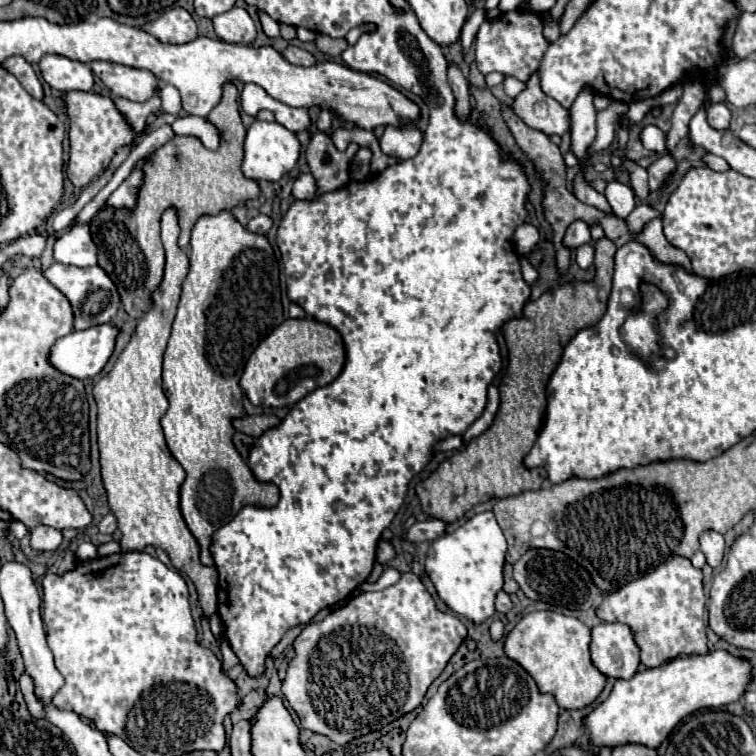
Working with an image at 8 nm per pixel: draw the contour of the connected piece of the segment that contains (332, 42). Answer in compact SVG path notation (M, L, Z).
M317 35L315 45L317 45L317 49L323 51L325 55L335 57L335 55L341 55L341 53L345 51L347 41L345 41L345 39L331 39L329 35Z

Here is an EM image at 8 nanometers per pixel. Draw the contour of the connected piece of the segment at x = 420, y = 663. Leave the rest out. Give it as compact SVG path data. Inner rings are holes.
M403 573L399 583L383 591L361 593L349 599L347 605L335 609L323 621L303 627L303 631L293 642L295 656L282 681L282 692L293 711L301 717L299 721L305 729L325 735L337 745L345 745L351 739L377 731L419 707L425 691L443 673L447 661L455 655L465 637L467 627L463 625L463 621L451 613L439 611L421 579L413 573ZM310 661L319 661L319 709L315 709L309 695Z

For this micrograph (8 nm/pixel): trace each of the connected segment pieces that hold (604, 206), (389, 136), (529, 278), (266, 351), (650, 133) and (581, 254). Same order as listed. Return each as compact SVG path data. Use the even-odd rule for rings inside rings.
M577 177L575 179L575 197L581 201L581 203L585 203L585 205L593 205L593 207L597 207L597 209L601 209L601 211L605 211L605 213L613 213L611 211L611 207L609 207L609 203L607 203L607 199L605 199L605 195L601 195L601 193L597 193L593 187L589 187L585 181L583 181L583 177Z
M387 125L379 139L381 151L391 157L397 157L397 159L415 157L421 143L423 143L421 129L411 127L411 125L405 125L405 127Z
M521 257L521 269L523 278L528 285L532 285L538 279L537 270L525 257Z
M311 317L287 319L251 353L239 385L253 405L293 407L307 393L329 385L341 373L343 363L345 347L333 327Z
M645 125L639 131L639 139L643 143L645 149L649 151L657 151L657 153L665 153L665 133L657 127L657 125Z
M585 243L577 249L577 263L582 269L588 269L593 265L594 262L595 247L593 243Z

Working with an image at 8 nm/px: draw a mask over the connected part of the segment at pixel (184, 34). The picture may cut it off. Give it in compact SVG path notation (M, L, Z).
M181 7L167 9L161 17L145 23L141 29L151 33L161 43L189 43L197 37L197 25L193 17Z

